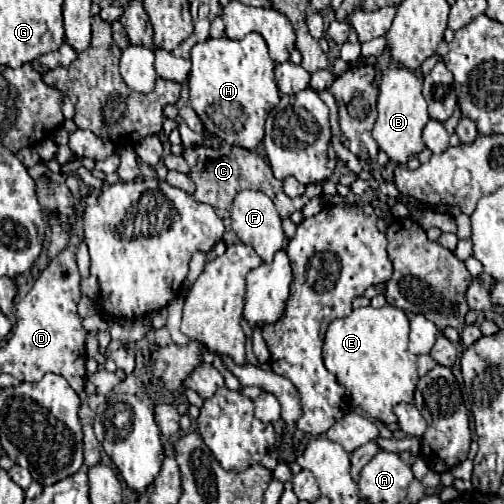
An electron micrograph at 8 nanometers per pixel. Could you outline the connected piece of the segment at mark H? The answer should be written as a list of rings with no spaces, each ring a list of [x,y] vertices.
[[[250,32],[242,40],[222,38],[208,38],[206,42],[196,44],[190,50],[192,70],[188,76],[190,86],[190,104],[204,122],[208,132],[214,132],[228,144],[238,144],[242,148],[254,150],[264,138],[264,120],[268,112],[280,102],[280,92],[274,82],[274,60],[268,56],[268,46],[258,32]]]

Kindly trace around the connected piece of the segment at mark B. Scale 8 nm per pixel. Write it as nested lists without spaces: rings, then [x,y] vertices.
[[[388,68],[382,74],[380,96],[378,96],[378,120],[374,126],[374,140],[380,150],[386,152],[390,162],[406,164],[410,156],[416,156],[424,150],[422,130],[430,120],[426,110],[426,100],[422,96],[422,80],[408,68]]]

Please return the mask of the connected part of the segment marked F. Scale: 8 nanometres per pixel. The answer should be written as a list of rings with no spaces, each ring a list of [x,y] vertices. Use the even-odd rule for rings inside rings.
[[[244,190],[234,198],[234,206],[232,206],[232,230],[236,232],[236,236],[252,246],[256,250],[256,254],[264,260],[264,262],[272,262],[272,256],[282,250],[286,246],[286,234],[282,230],[282,218],[276,212],[274,202],[264,194],[264,192],[256,192],[256,190]]]

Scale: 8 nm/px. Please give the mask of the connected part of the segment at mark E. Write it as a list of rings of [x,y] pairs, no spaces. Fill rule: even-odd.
[[[386,304],[384,308],[356,308],[350,316],[334,320],[328,326],[324,340],[324,364],[344,386],[346,396],[352,400],[352,404],[360,406],[368,416],[380,420],[382,424],[396,422],[396,416],[392,412],[396,404],[414,400],[414,390],[418,384],[416,356],[408,350],[408,318],[400,308],[394,308],[390,304]]]

